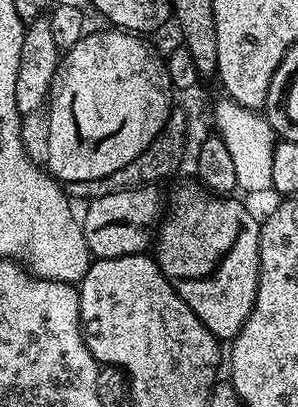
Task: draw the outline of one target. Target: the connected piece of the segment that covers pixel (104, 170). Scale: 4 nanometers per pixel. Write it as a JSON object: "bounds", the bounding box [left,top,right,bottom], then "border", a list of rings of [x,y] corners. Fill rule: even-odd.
{"bounds":[46,28,170,184],"border":[[[119,28],[104,29],[108,30],[85,33],[78,44],[63,51],[46,102],[50,124],[50,152],[46,169],[53,178],[64,184],[95,184],[100,177],[125,167],[158,136],[170,113],[168,68],[157,47],[152,44],[147,46],[144,43],[147,41],[135,32]]]}

